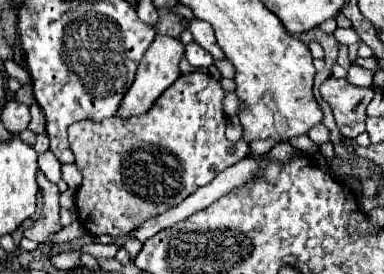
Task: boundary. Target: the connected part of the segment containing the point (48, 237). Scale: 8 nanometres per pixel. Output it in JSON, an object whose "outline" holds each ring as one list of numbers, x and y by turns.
{"outline":[[38,173,38,187,42,189,44,195,44,207,40,213,40,219,34,223,32,229,26,229,24,235,40,245,52,245,52,235,56,235,58,231,62,231,60,225,60,207,58,207,58,187,54,183,50,183,44,173]]}

